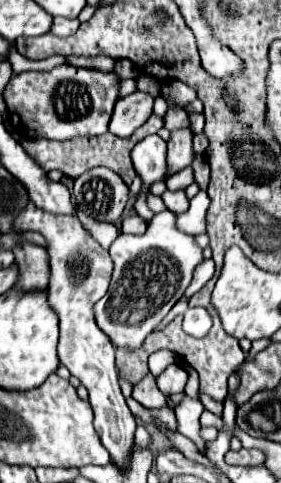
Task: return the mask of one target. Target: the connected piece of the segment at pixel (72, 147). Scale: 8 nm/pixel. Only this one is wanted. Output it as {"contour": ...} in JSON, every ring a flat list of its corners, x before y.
{"contour":[[150,117,140,129,136,129,132,133,132,137,128,139,118,139,114,137,112,133,104,133,104,135,98,135,98,137,72,137,72,139,66,139,66,141,48,141,48,139,24,139,20,141,24,151,34,157,34,161,38,161,38,165,46,171,52,171,52,169,58,169,62,171,66,177,70,179,76,179,80,177,82,173,86,173,88,169,92,167,108,167,112,169,114,173,118,173,122,177,122,181,128,185,130,193,132,195,138,195,140,193,140,187,144,185,140,181,140,175,136,173,134,165,132,165,132,159,130,159,130,151,132,147,142,141,144,137,148,135,156,134,156,131,159,131,164,126,164,119,160,117]]}

